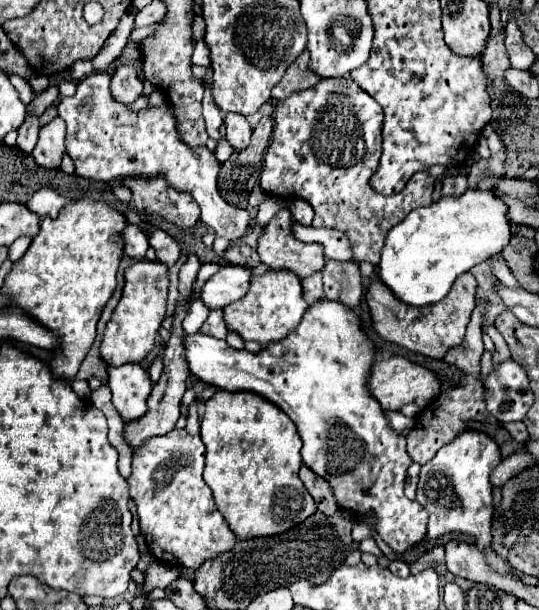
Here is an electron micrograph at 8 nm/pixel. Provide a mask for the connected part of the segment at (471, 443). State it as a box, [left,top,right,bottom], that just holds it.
[416,430,520,580]

